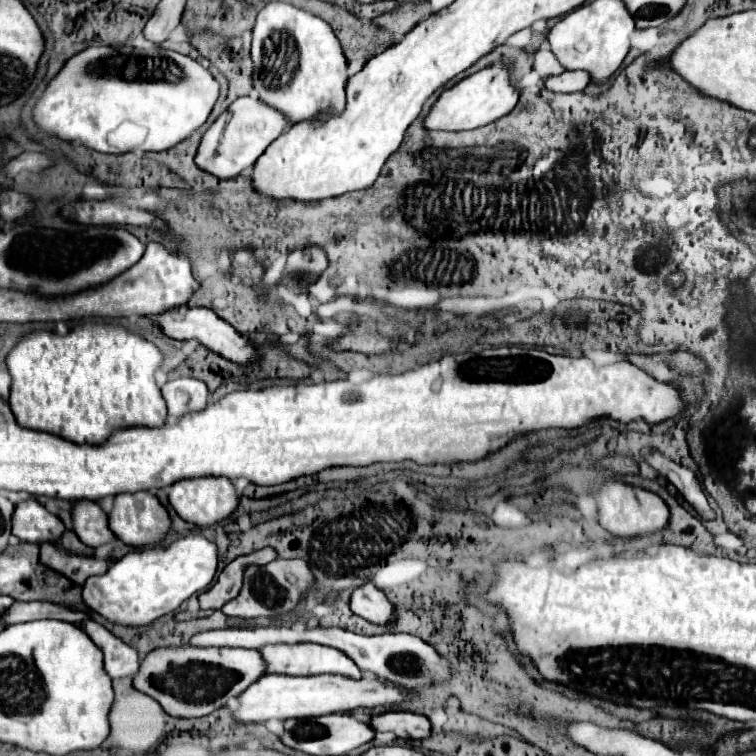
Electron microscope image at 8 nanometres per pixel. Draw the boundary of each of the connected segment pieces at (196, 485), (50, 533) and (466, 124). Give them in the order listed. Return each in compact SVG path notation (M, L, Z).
M191 478L179 480L169 488L169 502L183 520L203 528L229 518L239 506L239 494L227 478Z
M35 498L25 500L15 508L13 514L13 534L21 542L59 542L61 534L65 532L63 522L47 512Z
M493 64L485 70L479 70L461 82L457 82L453 88L447 88L441 92L437 102L431 106L429 114L423 120L423 128L427 130L473 130L487 126L505 114L509 114L519 100L517 90L509 82L509 72L503 64Z

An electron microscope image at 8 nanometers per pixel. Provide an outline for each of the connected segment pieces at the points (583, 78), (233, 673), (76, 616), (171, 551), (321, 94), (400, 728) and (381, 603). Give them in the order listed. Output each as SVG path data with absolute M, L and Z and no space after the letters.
M565 70L559 76L545 78L545 88L551 92L581 92L591 82L589 74L583 70Z
M165 646L165 648L155 648L153 652L149 652L139 666L139 674L133 676L133 684L135 690L149 694L151 698L155 698L163 710L167 710L169 716L175 718L201 718L207 716L215 710L219 710L221 706L227 704L229 698L239 696L247 686L251 686L251 682L255 682L257 678L263 676L265 670L265 662L261 658L261 654L257 650L245 650L245 648L201 648L201 646Z
M15 602L1 620L5 620L7 624L17 624L17 622L41 620L41 618L57 618L57 620L75 624L75 622L87 620L89 616L83 612L73 612L59 604L51 604L51 602Z
M189 534L167 548L133 550L117 560L105 574L91 576L83 584L83 602L113 624L147 626L175 612L189 596L203 590L217 570L217 546L201 534Z
M269 2L259 14L253 28L253 92L267 106L279 110L287 122L299 124L303 120L327 120L331 114L341 114L345 110L345 84L347 84L347 58L341 50L337 36L331 26L319 16L295 8L285 2Z
M383 712L371 716L371 728L375 732L393 732L403 740L427 738L431 734L431 724L425 716L413 712Z
M363 584L353 592L351 610L357 616L383 626L387 626L391 618L397 618L395 606L391 606L389 598L381 590L377 590L373 584Z

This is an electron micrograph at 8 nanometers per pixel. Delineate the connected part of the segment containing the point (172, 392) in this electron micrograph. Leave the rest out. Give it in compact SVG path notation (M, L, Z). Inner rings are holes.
M177 378L169 380L163 388L163 398L169 408L169 416L173 420L183 418L183 414L193 414L205 410L207 406L207 386L195 378Z

